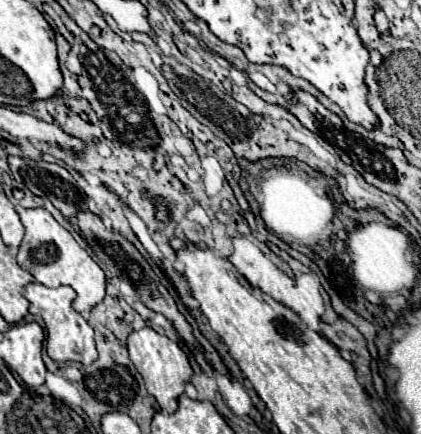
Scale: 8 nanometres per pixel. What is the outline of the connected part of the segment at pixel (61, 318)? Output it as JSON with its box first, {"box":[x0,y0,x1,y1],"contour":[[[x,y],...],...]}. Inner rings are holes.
{"box":[24,282,98,364],"contour":[[[30,282],[24,292],[29,304],[29,313],[40,314],[46,324],[46,352],[54,362],[80,362],[80,364],[92,364],[98,358],[96,344],[94,344],[94,330],[90,324],[72,308],[74,290],[66,286],[48,288],[38,282]]]}

